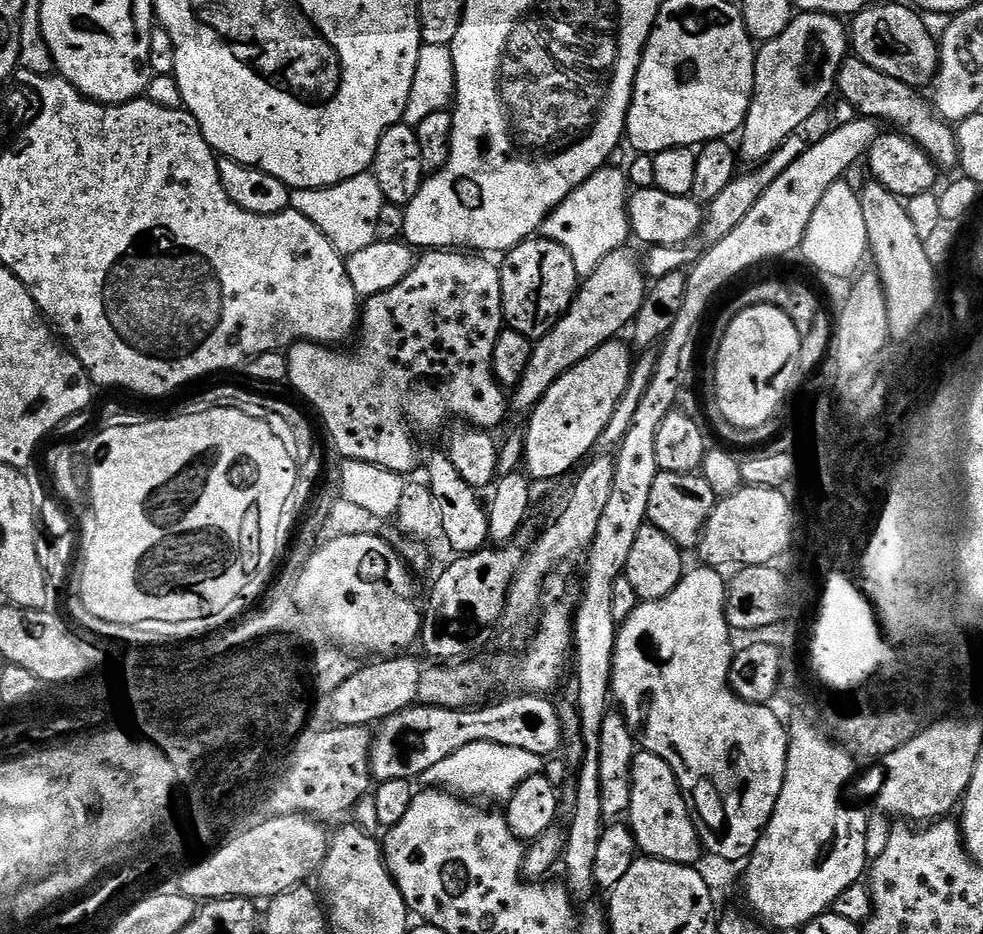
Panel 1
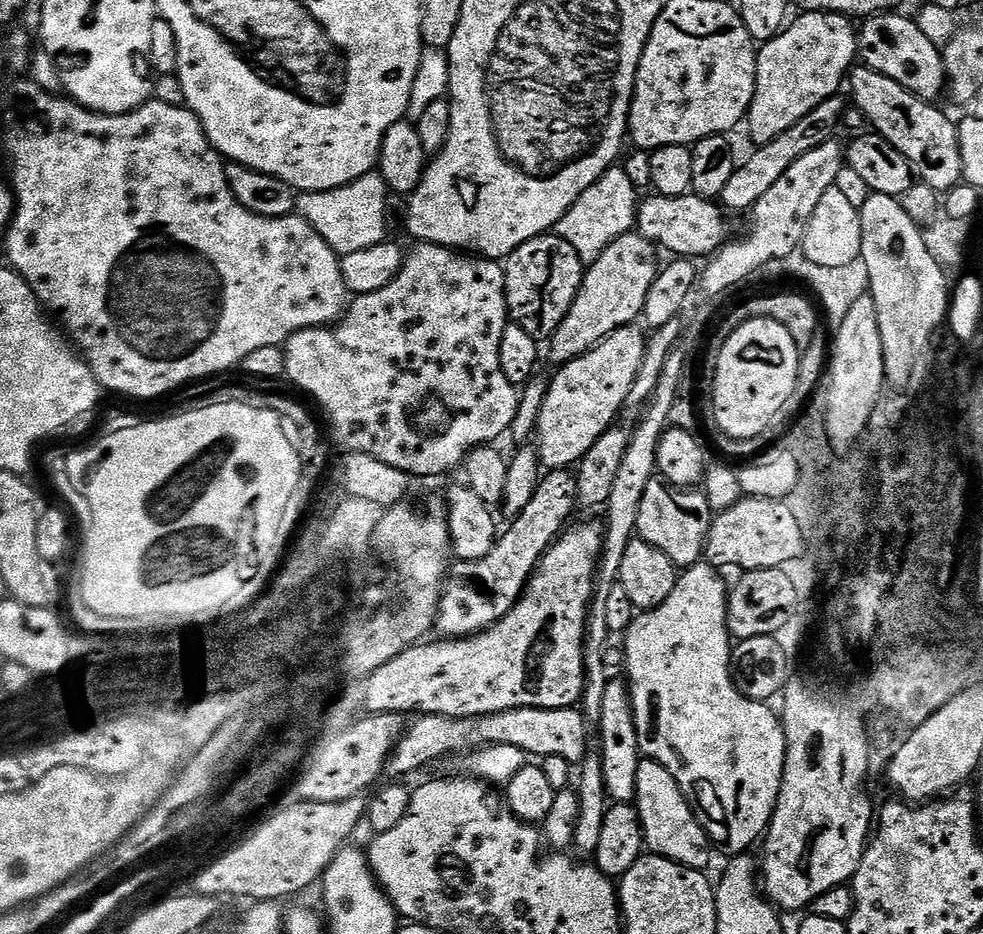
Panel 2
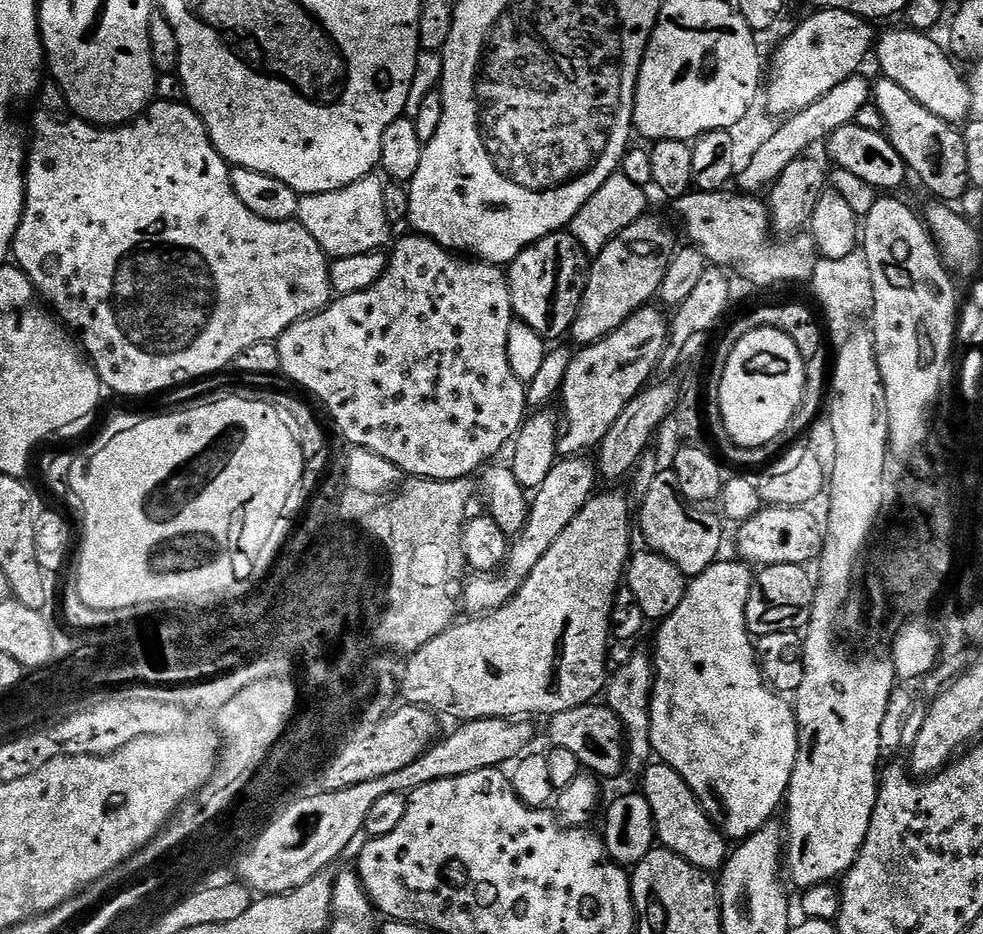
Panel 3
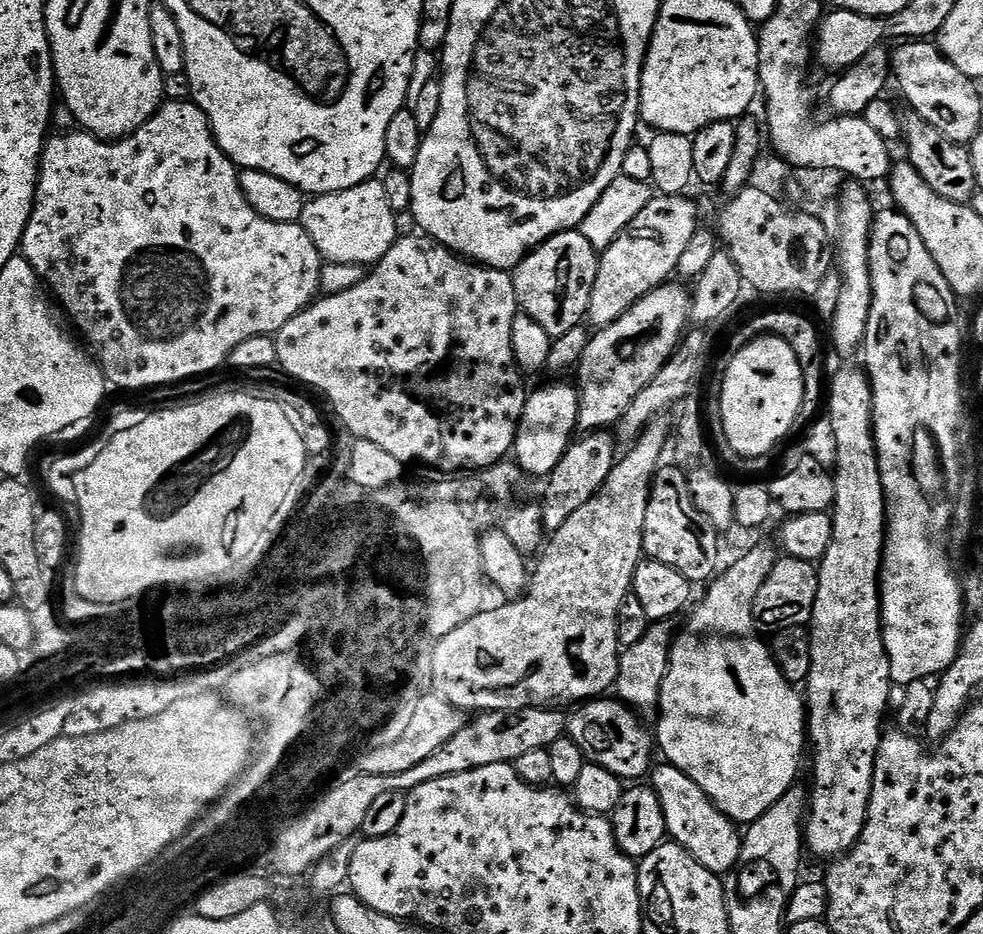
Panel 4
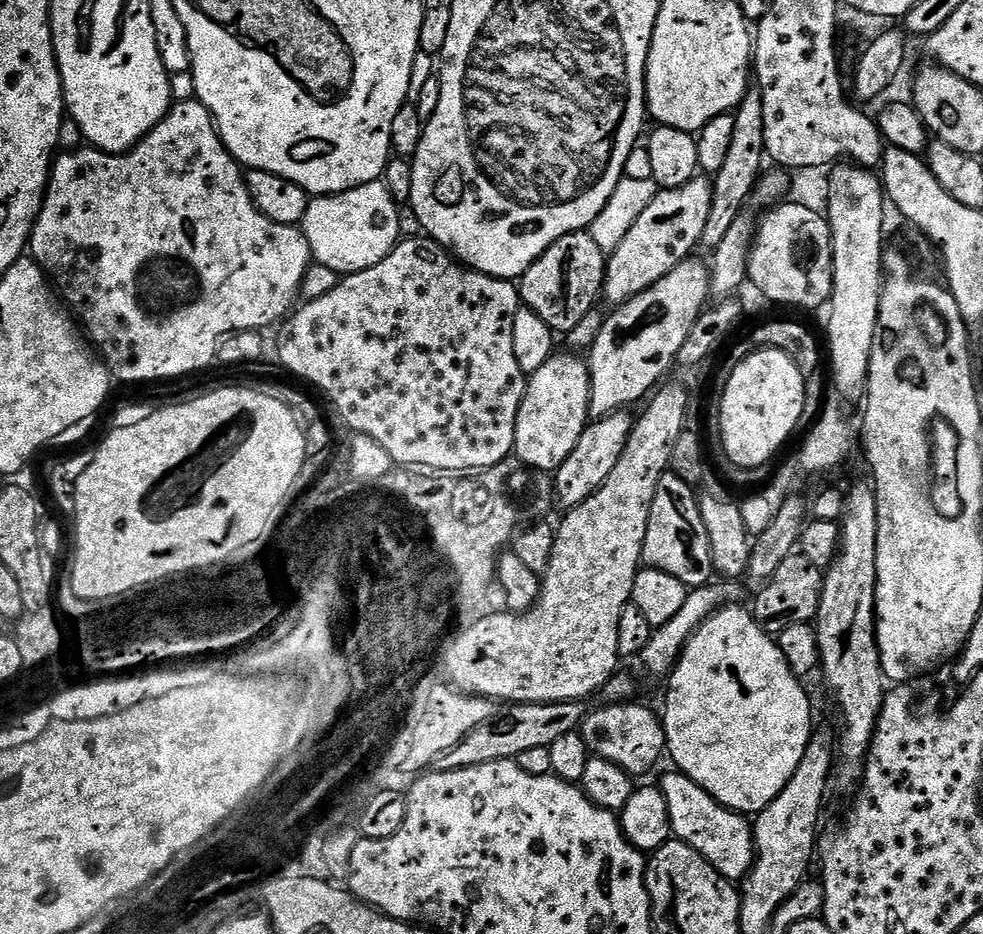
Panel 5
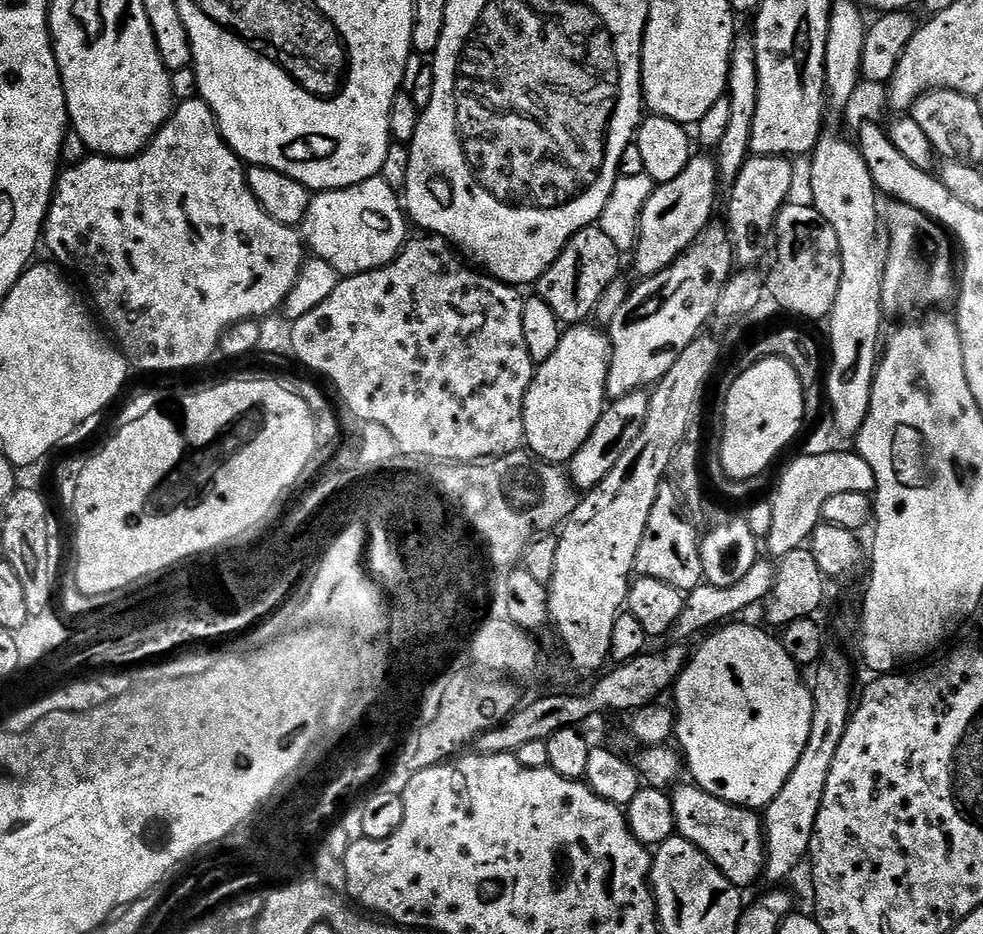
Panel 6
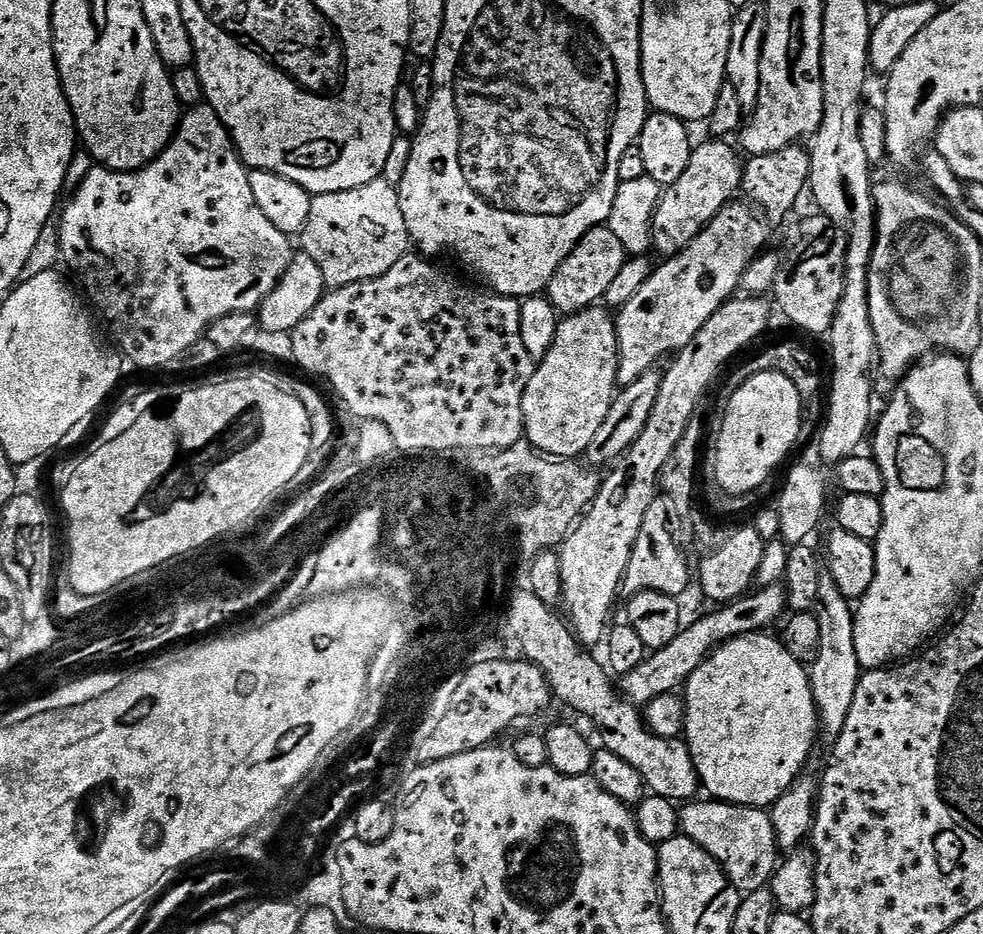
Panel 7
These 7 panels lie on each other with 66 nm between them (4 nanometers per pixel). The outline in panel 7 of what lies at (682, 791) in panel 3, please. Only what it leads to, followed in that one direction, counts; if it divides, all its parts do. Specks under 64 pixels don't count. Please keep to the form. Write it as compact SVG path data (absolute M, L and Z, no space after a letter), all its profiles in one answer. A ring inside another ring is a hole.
M697 798L679 809L680 832L720 864L726 878L742 894L769 887L778 867L778 845L772 817L765 809L726 804L715 798Z

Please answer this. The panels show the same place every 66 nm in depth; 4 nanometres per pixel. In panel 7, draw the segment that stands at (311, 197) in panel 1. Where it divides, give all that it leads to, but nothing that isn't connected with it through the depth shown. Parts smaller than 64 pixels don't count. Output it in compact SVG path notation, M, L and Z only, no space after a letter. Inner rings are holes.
M381 178L354 190L313 195L310 218L306 218L298 244L307 256L318 262L318 270L322 270L329 289L373 280L386 274L398 258L410 252L406 218L402 218L397 185Z

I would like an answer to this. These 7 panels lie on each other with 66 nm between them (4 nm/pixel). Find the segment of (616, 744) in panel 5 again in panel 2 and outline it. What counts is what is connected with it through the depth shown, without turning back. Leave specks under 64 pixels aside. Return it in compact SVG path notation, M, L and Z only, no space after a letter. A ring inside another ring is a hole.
M579 707L571 708L515 708L489 716L471 716L453 718L452 716L417 715L416 720L407 725L395 750L388 758L387 775L392 778L404 778L451 752L476 750L481 746L509 744L522 750L529 757L545 758L557 756L569 761L572 766L579 765L589 755L588 724ZM588 723L588 724L587 724ZM538 756L538 757L536 757ZM392 775L392 776L391 776Z

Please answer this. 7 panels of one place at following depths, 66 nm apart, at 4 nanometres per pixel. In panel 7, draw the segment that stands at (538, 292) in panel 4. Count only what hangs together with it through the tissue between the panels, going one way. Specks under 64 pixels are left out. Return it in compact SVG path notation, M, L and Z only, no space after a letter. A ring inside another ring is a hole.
M606 226L592 228L574 246L574 250L558 266L554 278L546 289L548 301L555 306L557 313L571 314L583 312L586 308L599 305L614 278L622 270L626 261L626 253L622 242L614 238L614 234Z

